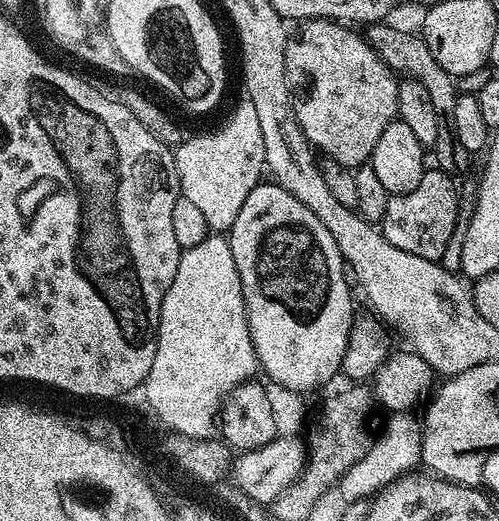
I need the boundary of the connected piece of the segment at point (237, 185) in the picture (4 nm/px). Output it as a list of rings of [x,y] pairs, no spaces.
[[[249,101],[240,102],[220,130],[212,134],[196,133],[173,150],[180,195],[204,214],[211,232],[230,231],[233,220],[237,220],[237,212],[241,212],[241,204],[245,204],[245,196],[260,185],[262,178],[259,177],[265,174],[265,144],[261,123],[257,121],[257,108]]]

